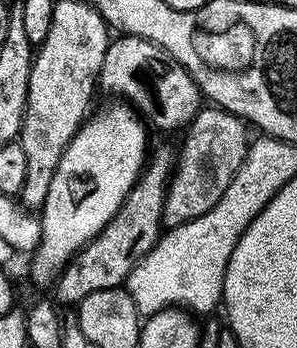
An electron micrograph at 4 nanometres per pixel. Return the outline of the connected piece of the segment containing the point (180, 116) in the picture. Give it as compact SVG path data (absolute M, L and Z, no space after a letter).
M116 36L109 41L98 86L108 94L117 94L120 97L117 99L125 103L140 102L138 110L145 123L149 127L157 126L160 130L179 131L187 127L202 109L202 95L190 72L186 72L186 68L178 64L170 52L145 38Z

